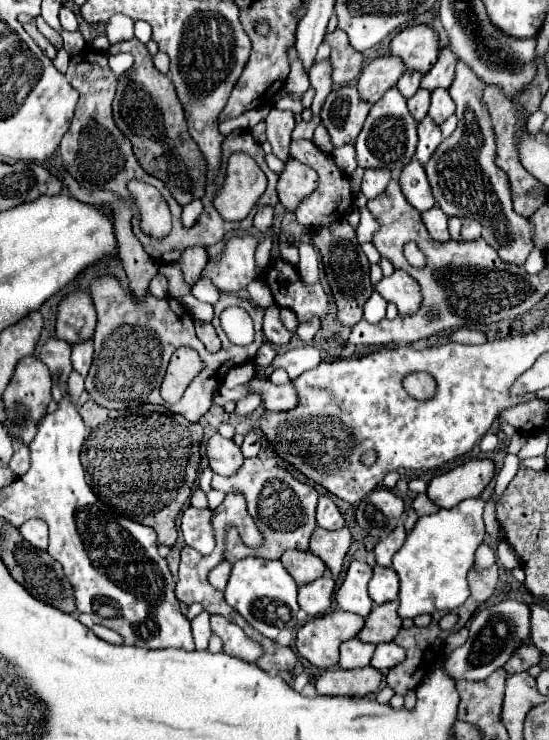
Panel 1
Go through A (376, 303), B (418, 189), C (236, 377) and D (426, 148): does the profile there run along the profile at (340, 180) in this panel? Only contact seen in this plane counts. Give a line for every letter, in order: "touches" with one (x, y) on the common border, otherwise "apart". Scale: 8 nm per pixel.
A: apart
B: apart
C: apart
D: apart

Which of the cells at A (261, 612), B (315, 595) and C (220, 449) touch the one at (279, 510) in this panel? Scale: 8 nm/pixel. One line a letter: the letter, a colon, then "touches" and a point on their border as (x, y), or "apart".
A: touches (256, 557)
B: apart
C: touches (233, 475)

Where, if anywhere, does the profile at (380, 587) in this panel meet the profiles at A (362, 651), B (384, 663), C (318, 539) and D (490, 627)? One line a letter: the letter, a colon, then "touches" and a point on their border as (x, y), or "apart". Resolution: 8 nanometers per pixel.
A: apart
B: apart
C: apart
D: apart

